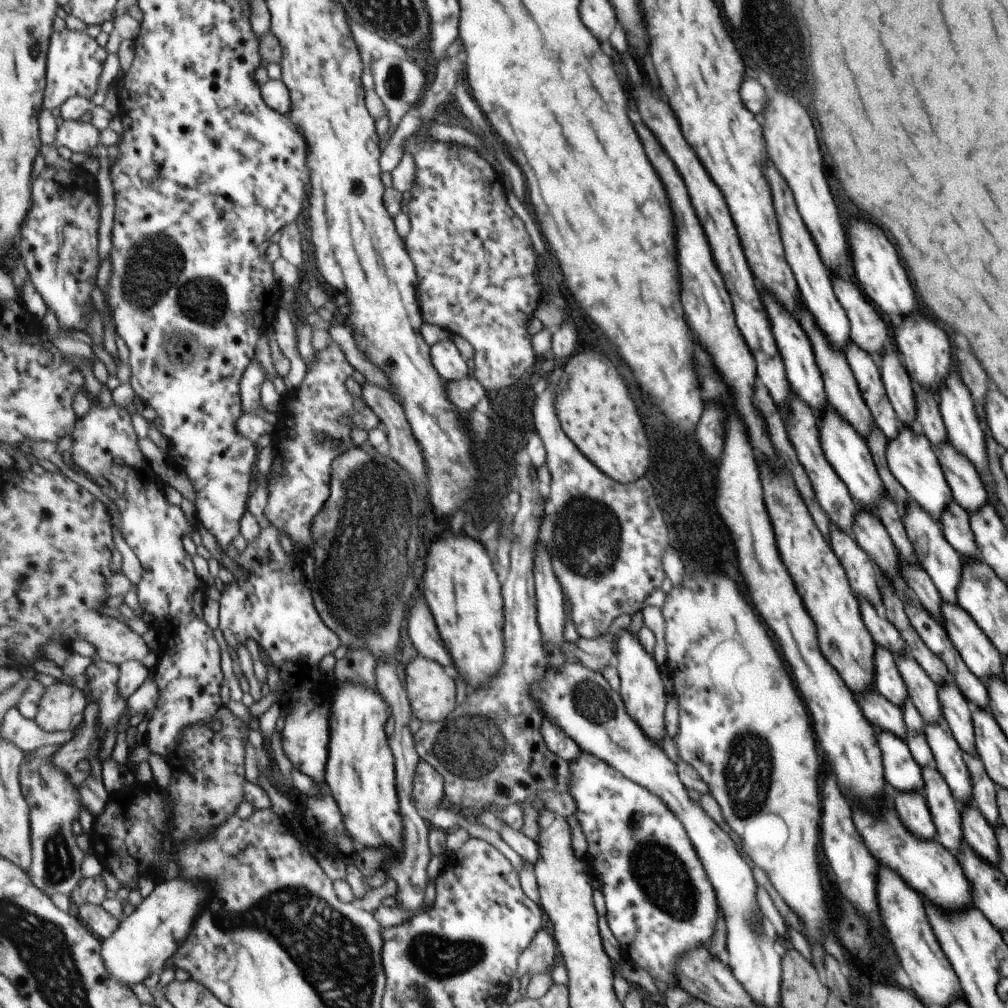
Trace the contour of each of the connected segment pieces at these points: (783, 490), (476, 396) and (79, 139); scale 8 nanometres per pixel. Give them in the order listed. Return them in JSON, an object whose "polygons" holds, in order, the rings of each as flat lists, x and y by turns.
{"polygons":[[[765,461,760,462,760,468,763,498,765,498,766,510,771,514,771,524,773,524,773,530,775,530,775,542,779,556,782,557,783,564,787,564,787,572,790,573,791,580,794,581,795,588,799,596,802,597,806,611,817,626,818,647,855,696,861,691,869,691,873,688,875,644,873,637,866,629,865,622,862,620,861,608,857,608,857,600,851,594,852,588,849,578,846,576,846,571,842,567,837,554,830,547,829,541,819,532,805,501,795,488,790,472,785,470,783,466,778,471,772,471,772,468]],[[467,375,465,379,448,381,446,391,450,401,458,410,467,412,485,398,486,388,477,377]],[[63,121,57,128,56,139,53,144,65,146,72,152,95,153,97,144,101,142,102,131,94,124,81,121]]]}

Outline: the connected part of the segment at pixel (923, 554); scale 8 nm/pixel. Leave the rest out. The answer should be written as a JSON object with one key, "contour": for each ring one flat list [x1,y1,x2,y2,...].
{"contour":[[912,501,907,502,907,506,900,513,907,538,914,550,916,562,929,575,942,600,955,603,955,589,959,582,962,560,958,552,945,540,941,524,933,520,925,509,921,510,920,506]]}

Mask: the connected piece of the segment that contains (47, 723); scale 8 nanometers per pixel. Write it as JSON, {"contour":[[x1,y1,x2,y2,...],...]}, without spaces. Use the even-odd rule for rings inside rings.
{"contour":[[56,682,46,687,35,720,47,732,70,730,75,734,89,718,90,702,86,691,69,683]]}

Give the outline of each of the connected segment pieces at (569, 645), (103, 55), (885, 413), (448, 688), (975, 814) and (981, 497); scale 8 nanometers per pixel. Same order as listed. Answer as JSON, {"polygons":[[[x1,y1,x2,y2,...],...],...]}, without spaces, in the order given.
{"polygons":[[[621,614,607,627,607,632,596,639,586,639,579,636,575,642,567,641,565,644,566,655,569,660,586,665,591,670,600,671,606,665,617,666,616,655,612,652,612,640,618,636,620,630,626,630,631,622,631,615]],[[85,31,54,32,48,52,47,88,44,108,61,108,71,97,86,96,90,99,97,94,106,66,108,53]],[[850,338,847,339,844,348,846,359,853,370,855,380,858,381,862,399,870,409,874,424,879,427,886,440,893,438,901,424,888,401,879,369,871,361,870,354,859,348]],[[417,656,405,668,406,689,414,716,422,723,445,720,457,707,457,686,453,672,426,656]],[[973,802,963,807,962,829,967,846,971,847,973,852,978,853,983,860,998,868,1000,856,997,837,992,826,973,805]],[[948,440,936,444,938,463,941,465,951,498,965,512,972,513,983,507,987,494,981,486,974,464]]]}

